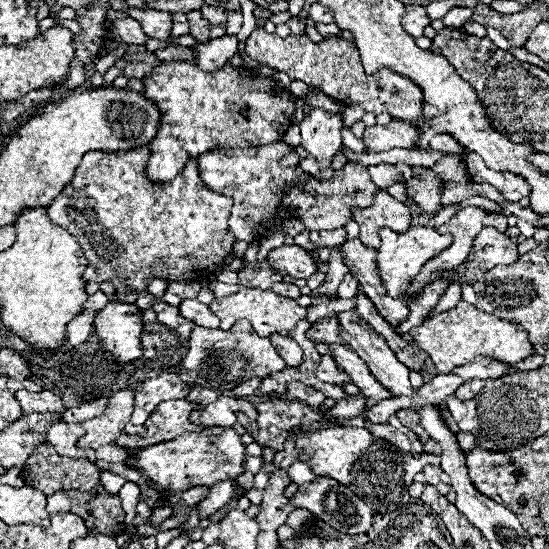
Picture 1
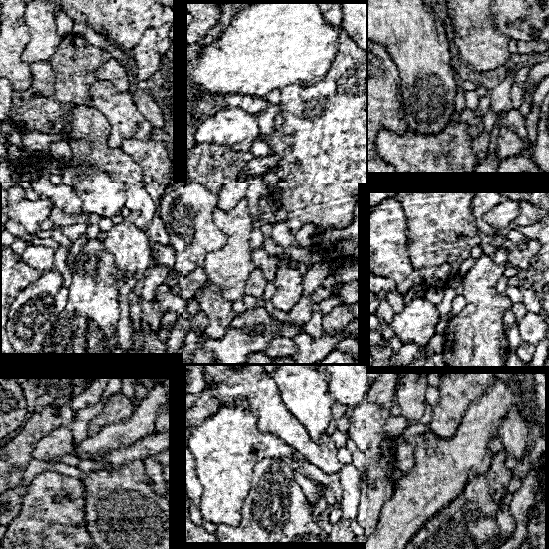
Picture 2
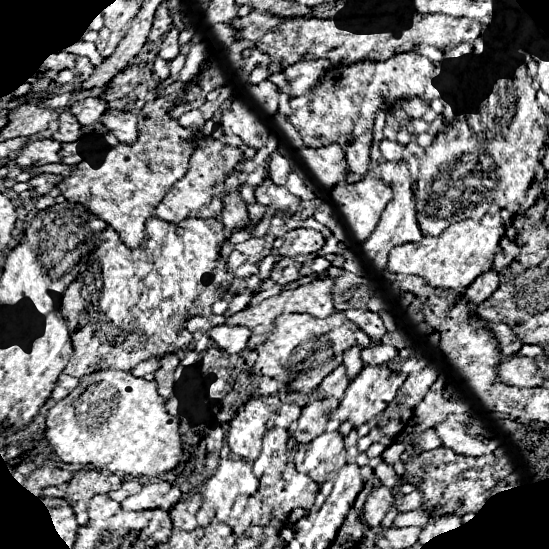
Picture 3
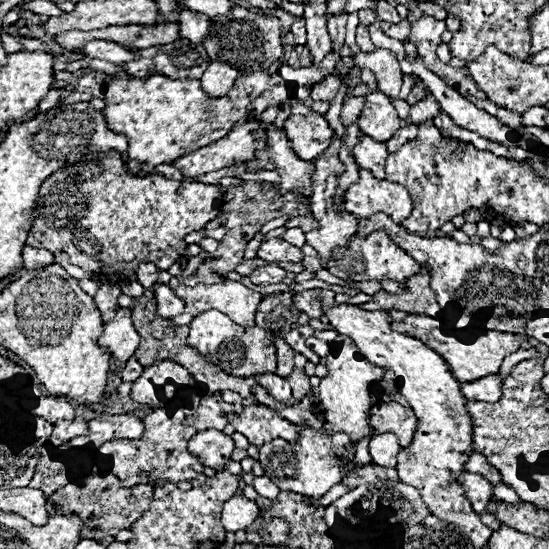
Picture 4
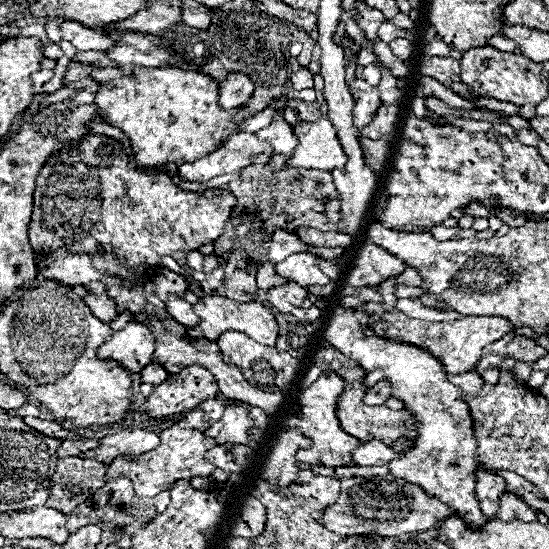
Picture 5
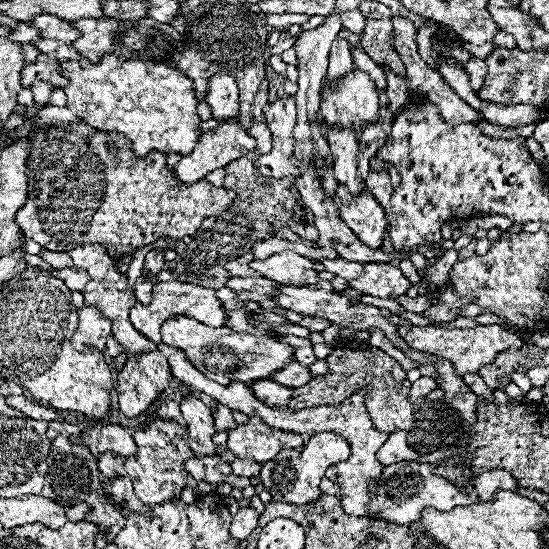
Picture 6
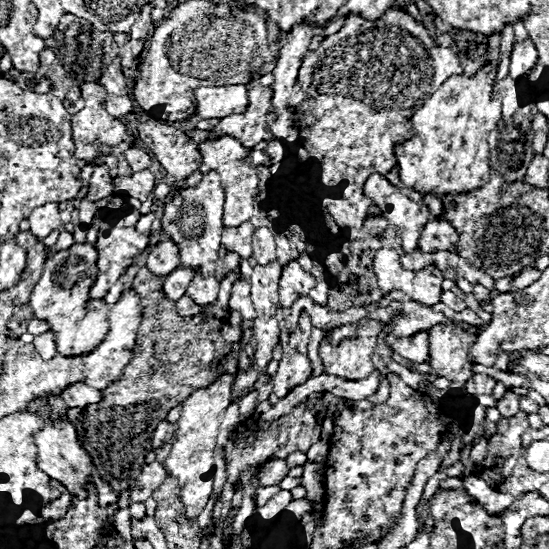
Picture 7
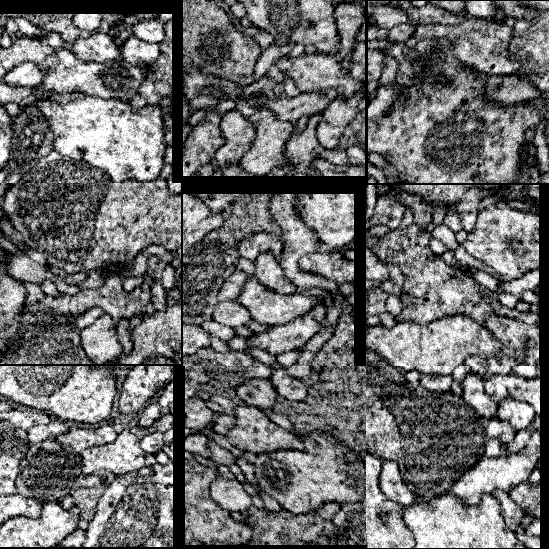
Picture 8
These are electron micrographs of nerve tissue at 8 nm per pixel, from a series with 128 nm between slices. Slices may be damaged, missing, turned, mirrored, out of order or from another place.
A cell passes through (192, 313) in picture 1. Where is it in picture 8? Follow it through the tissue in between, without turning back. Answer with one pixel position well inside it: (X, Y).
(158, 295)

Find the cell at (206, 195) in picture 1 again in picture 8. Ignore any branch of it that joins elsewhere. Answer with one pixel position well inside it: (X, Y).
(79, 208)

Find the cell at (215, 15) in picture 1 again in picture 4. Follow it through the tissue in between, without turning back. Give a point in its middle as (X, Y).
(194, 26)

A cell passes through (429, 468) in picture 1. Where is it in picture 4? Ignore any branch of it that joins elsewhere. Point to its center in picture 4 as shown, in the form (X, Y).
(478, 490)

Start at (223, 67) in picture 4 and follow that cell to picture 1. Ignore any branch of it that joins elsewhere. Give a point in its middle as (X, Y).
(200, 27)

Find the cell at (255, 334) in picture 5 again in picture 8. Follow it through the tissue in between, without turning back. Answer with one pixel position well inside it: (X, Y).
(152, 338)

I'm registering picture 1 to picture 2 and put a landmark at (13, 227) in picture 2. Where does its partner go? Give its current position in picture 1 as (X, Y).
(261, 541)

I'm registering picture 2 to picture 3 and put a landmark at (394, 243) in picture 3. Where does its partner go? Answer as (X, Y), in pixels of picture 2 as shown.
(261, 407)

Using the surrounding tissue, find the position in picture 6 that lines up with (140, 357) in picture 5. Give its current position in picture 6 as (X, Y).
(106, 334)

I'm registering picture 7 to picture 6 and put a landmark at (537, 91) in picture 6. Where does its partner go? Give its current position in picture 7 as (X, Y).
(441, 544)

